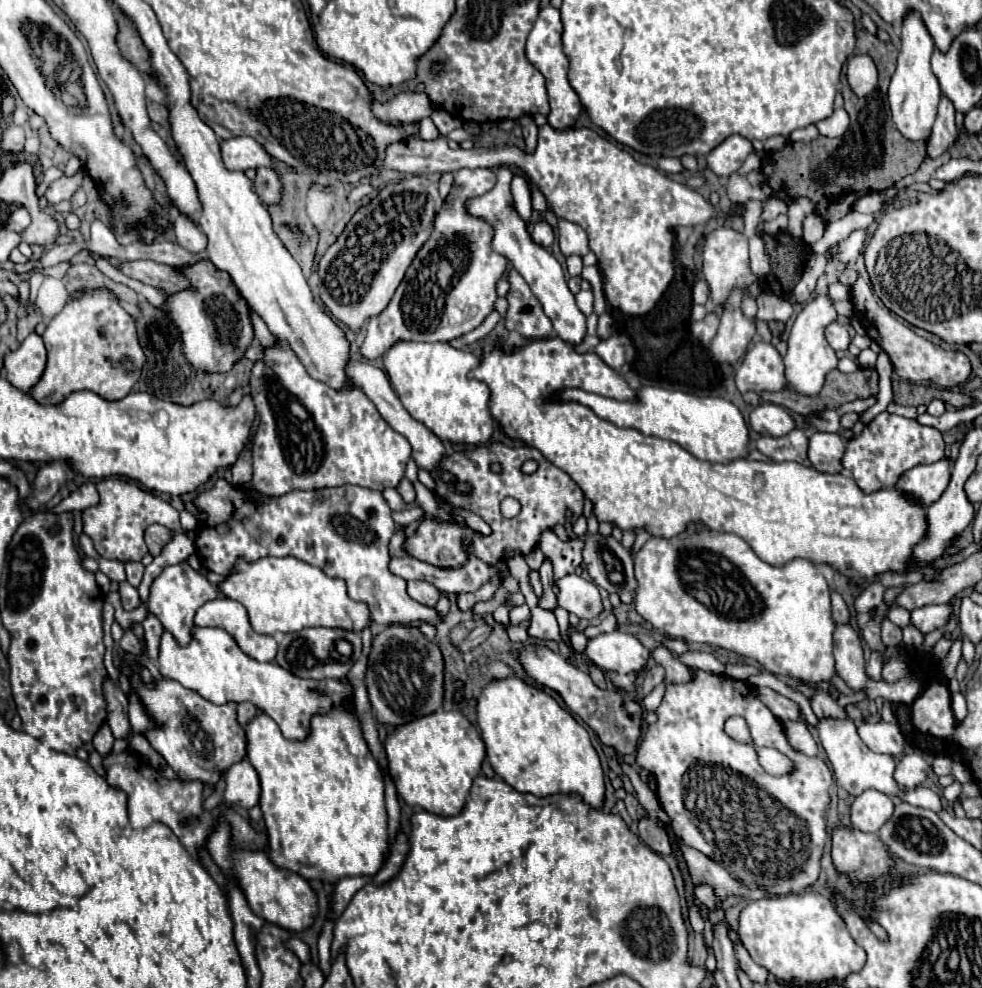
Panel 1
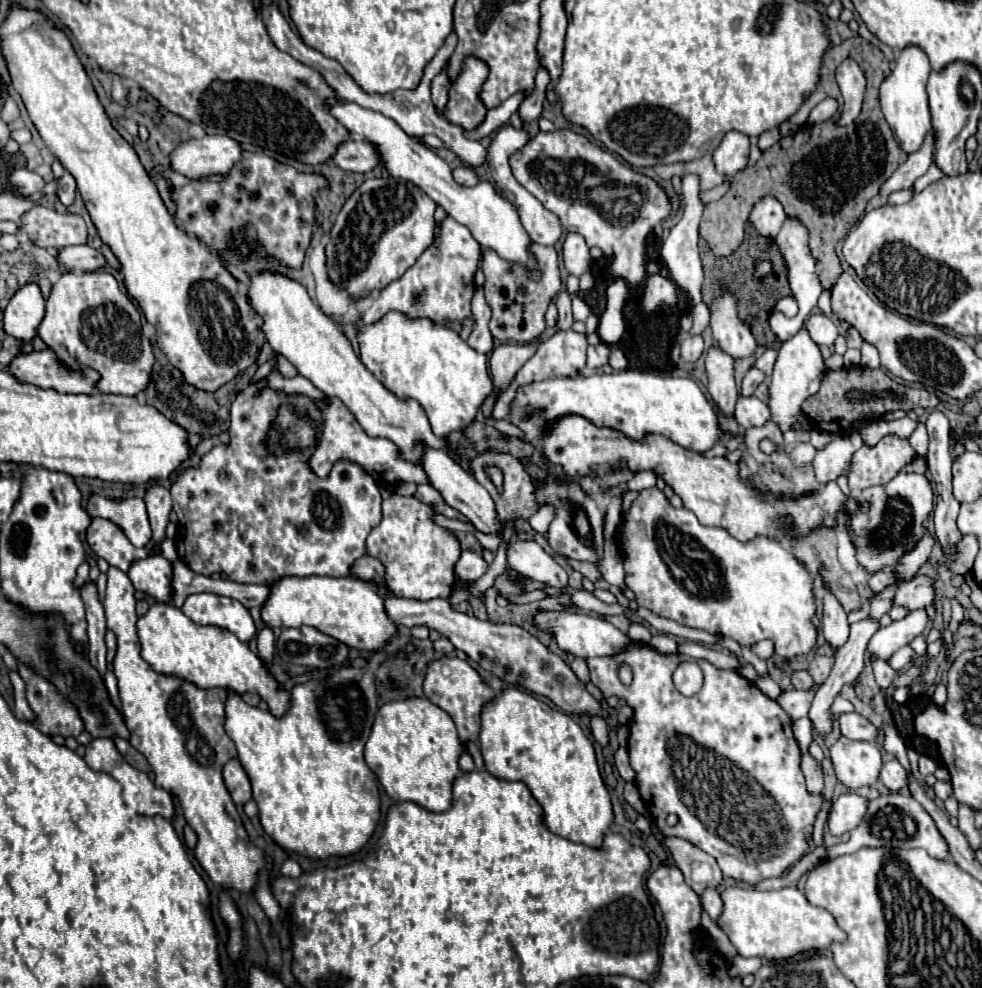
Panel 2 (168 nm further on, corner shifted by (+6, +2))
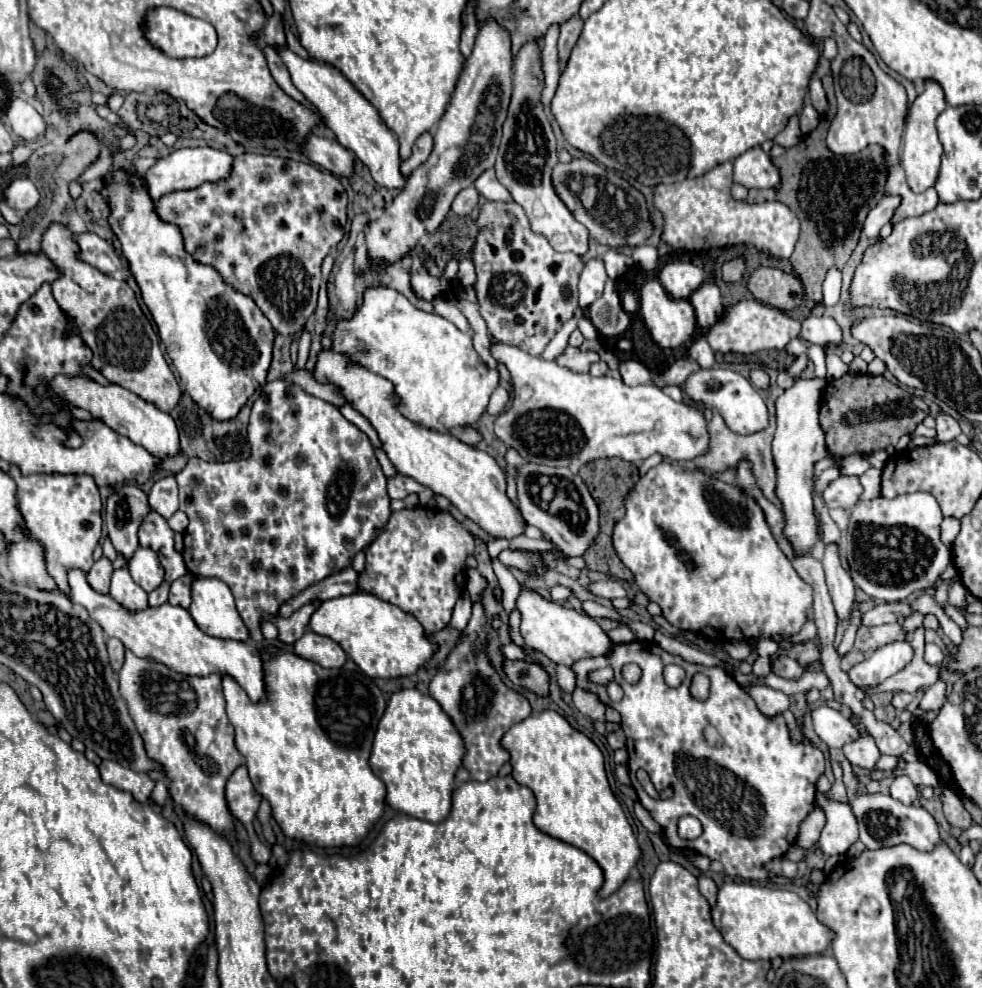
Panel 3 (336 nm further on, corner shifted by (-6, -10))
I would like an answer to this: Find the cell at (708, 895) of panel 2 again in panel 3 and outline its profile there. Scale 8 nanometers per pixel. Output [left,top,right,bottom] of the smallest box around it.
[698,877,718,907]

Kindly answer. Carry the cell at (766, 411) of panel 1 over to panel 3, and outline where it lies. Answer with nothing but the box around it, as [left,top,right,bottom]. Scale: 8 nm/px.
[684,367,768,435]

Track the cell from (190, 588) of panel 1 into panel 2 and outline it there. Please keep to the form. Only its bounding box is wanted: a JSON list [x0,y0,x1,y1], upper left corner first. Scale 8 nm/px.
[128,555,172,603]

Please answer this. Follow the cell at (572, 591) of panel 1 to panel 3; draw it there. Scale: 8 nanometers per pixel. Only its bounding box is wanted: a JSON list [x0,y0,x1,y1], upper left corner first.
[498,549,548,577]

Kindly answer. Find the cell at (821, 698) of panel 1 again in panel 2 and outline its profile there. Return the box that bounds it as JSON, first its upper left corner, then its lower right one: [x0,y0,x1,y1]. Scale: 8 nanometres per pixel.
[790,671,814,689]

